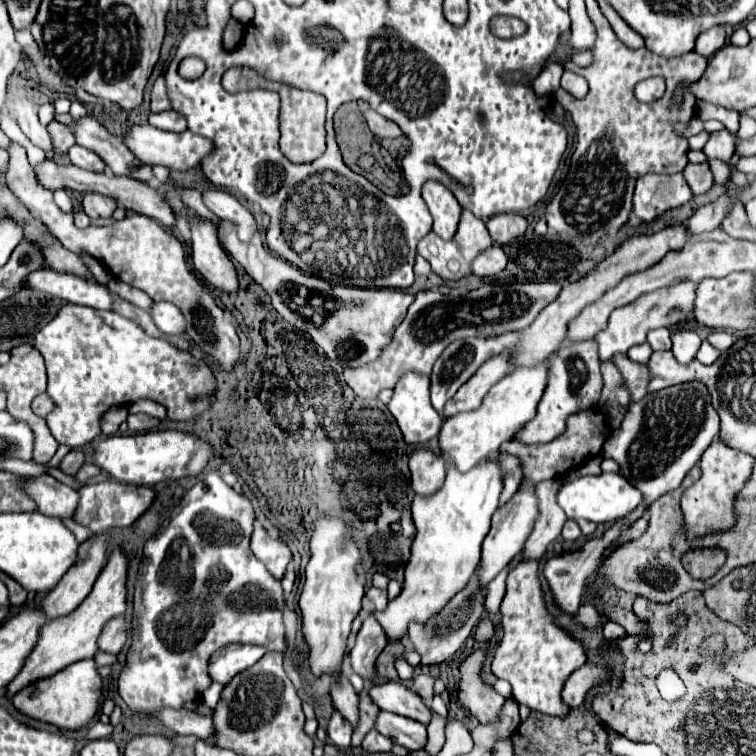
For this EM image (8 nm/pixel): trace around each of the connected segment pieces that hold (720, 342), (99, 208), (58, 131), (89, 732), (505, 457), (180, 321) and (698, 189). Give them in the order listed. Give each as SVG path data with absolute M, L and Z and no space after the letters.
M714 331L714 333L708 335L708 341L710 341L716 349L726 351L726 349L736 341L736 337L734 337L732 333L728 333L728 331Z
M86 193L82 205L84 205L84 213L90 219L96 219L96 217L112 217L114 209L118 207L118 203L114 199L104 197L104 195L98 195L98 193Z
M52 121L52 123L48 125L48 133L50 133L52 145L54 145L54 149L56 149L58 153L66 153L68 147L74 145L74 135L72 135L70 129L68 129L66 125L62 125L62 123Z
M96 721L96 723L92 723L92 725L86 729L86 733L82 735L82 739L86 739L86 741L104 739L109 737L110 733L112 733L112 725L106 725L106 723Z
M502 453L500 463L502 463L502 475L504 475L504 491L500 495L500 505L504 505L518 491L524 475L522 475L522 463L518 457L510 453Z
M168 301L154 303L150 309L150 315L156 323L156 327L166 335L180 335L184 331L184 317L180 309Z
M688 163L684 169L684 179L694 195L702 195L712 187L712 173L706 163L700 163L700 165Z

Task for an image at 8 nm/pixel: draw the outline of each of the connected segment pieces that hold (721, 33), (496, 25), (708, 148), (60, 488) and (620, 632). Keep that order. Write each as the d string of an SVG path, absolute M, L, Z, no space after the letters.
M716 25L716 27L698 35L694 51L704 57L712 57L712 53L716 53L720 47L724 47L724 43L726 43L726 27Z
M494 17L490 27L492 27L492 33L498 37L518 37L526 31L524 23L514 17Z
M728 129L712 133L702 151L706 153L708 159L714 157L714 159L722 159L728 163L734 155L734 135Z
M50 475L22 477L16 481L16 487L34 499L40 513L50 517L72 517L72 507L78 503L76 489L56 481Z
M610 621L610 623L604 623L604 631L602 633L604 633L606 639L618 639L618 637L626 635L626 629L620 623Z

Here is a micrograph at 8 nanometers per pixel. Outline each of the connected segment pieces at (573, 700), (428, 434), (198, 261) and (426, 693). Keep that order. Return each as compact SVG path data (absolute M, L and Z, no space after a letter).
M586 665L586 669L576 669L562 687L562 693L560 693L562 703L568 705L570 709L582 705L582 699L588 693L588 689L604 681L606 675L608 675L608 669L602 665Z
M416 371L404 373L394 387L394 395L388 403L388 409L398 421L408 445L422 445L430 441L432 437L438 435L442 427L442 417L432 409L432 403L430 403L430 377L428 375L416 375Z
M194 213L188 215L188 221L192 233L192 261L196 271L214 287L234 293L238 289L236 269L226 251L220 247L216 227Z
M416 675L412 679L412 691L418 693L426 703L430 703L434 697L434 679L430 675Z

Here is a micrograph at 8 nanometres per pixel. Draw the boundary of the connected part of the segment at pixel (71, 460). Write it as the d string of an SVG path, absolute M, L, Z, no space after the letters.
M68 453L62 461L60 461L60 471L62 473L66 473L66 475L74 475L78 469L80 469L80 465L84 463L84 455L82 453Z

